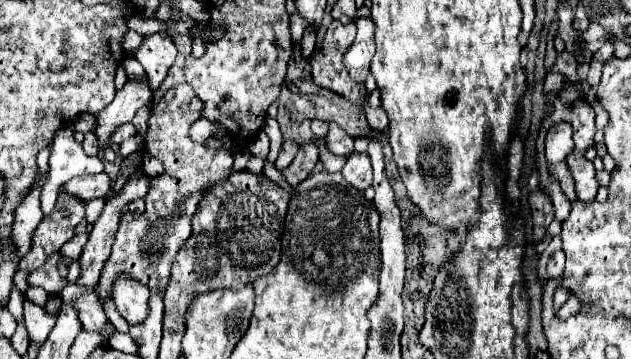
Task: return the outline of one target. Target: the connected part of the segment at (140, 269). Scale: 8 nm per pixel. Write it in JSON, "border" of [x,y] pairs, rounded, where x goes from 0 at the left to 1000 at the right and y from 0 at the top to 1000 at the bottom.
{"border":[[[282,234],[260,256],[260,267],[241,295],[241,318],[235,334],[235,362],[228,384],[228,418],[250,440],[260,462],[254,490],[238,496],[238,535],[231,535],[231,585],[225,596],[197,591],[190,613],[190,635],[184,646],[184,669],[177,680],[177,708],[165,735],[158,791],[152,797],[152,819],[158,847],[165,847],[181,819],[181,786],[193,769],[216,774],[231,791],[238,813],[263,808],[269,780],[269,735],[276,735],[276,713],[282,691],[301,663],[304,646],[304,602],[314,579],[314,563],[326,540],[333,513],[361,501],[368,479],[371,429],[358,418],[330,418],[320,401],[311,401],[298,384],[298,357],[304,340],[317,329],[317,279],[307,267],[298,234]]]}

